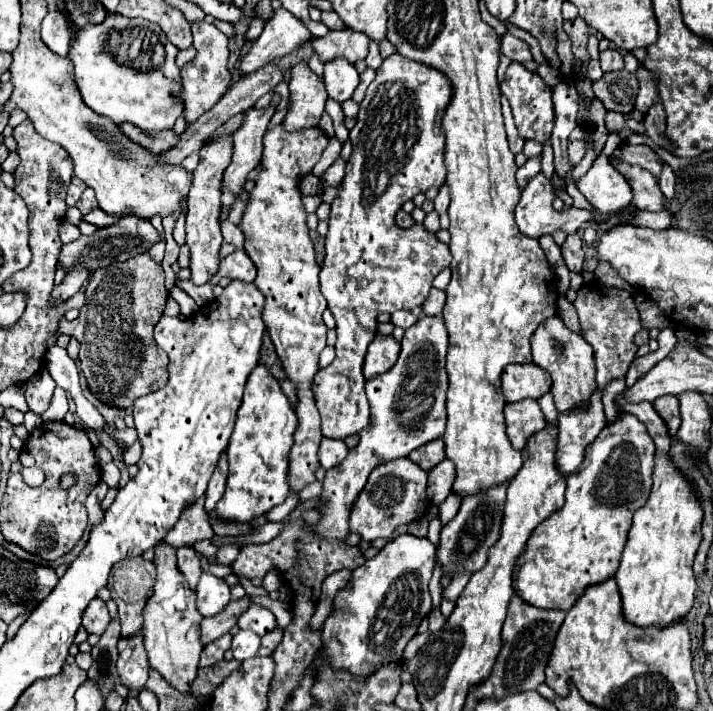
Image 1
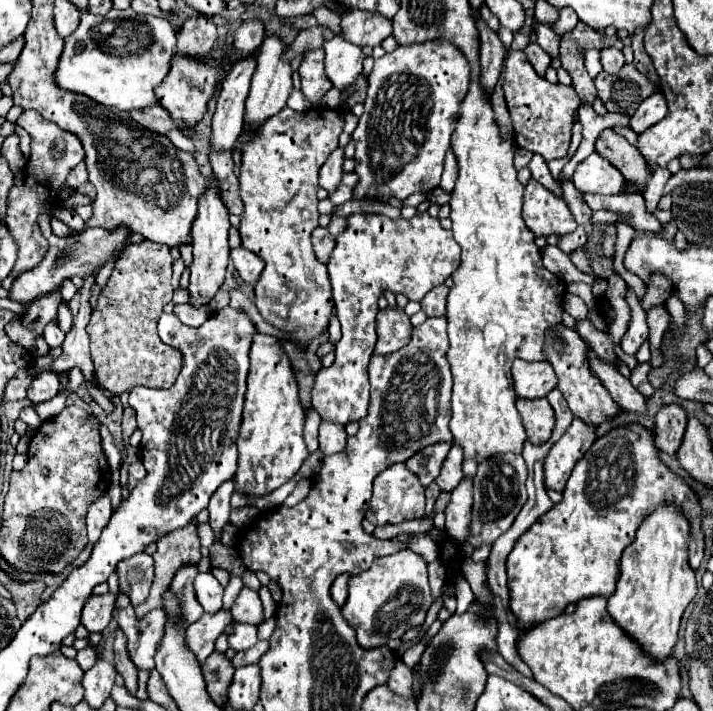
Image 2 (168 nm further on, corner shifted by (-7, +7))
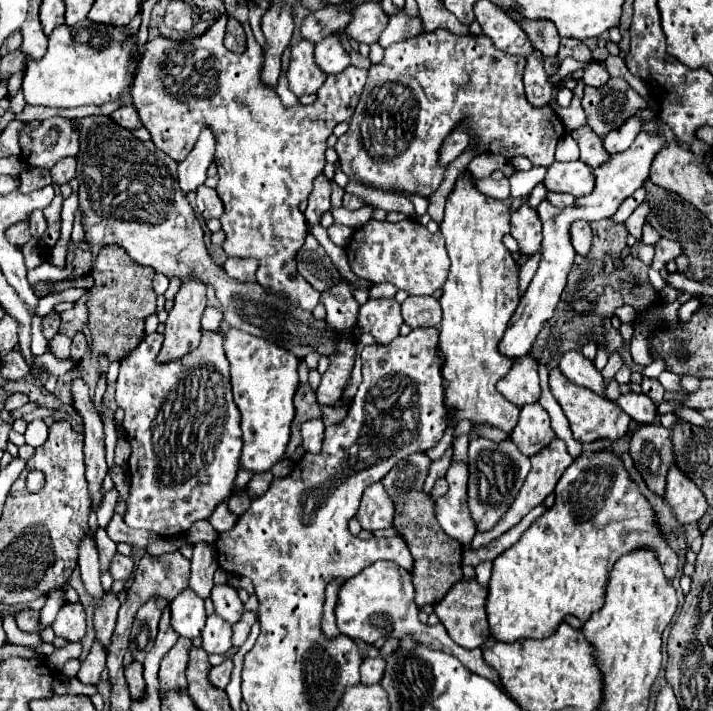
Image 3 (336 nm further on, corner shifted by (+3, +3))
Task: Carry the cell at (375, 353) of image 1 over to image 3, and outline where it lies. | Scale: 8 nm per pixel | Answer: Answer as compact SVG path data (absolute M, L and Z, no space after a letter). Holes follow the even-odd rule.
M368 299L360 305L358 325L362 333L370 333L376 343L388 343L398 337L402 315L400 303L396 299Z

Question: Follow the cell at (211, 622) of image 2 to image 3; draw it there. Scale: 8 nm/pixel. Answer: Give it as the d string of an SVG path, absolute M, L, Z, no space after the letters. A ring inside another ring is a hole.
M178 639L178 643L168 651L164 661L160 663L158 679L160 679L160 695L166 691L186 691L184 669L188 663L188 649L192 647L190 639Z

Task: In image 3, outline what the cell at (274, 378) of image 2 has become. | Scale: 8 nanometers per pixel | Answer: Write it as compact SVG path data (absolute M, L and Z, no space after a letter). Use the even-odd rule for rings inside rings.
M224 329L224 353L230 361L234 403L242 413L242 467L254 473L268 471L284 457L284 449L290 439L290 423L294 419L292 397L298 389L300 359L286 349L280 349L278 345L240 329Z

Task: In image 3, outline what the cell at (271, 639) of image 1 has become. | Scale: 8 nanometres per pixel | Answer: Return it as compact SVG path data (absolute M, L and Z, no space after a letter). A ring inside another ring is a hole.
M224 659L220 665L210 669L208 679L216 689L224 689L230 681L230 673L232 673L232 659Z

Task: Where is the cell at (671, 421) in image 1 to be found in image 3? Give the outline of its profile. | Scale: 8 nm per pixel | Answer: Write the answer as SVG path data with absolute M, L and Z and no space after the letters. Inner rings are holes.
M658 423L640 425L630 439L630 457L634 459L634 467L640 471L648 489L662 497L666 487L666 473L674 463L670 429Z

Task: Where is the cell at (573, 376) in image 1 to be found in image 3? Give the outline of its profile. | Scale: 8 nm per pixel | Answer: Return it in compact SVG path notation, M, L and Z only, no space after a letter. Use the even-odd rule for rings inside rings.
M554 369L554 371L550 373L550 389L552 389L552 395L556 397L556 401L560 403L564 415L568 417L570 429L572 429L576 441L580 441L580 443L592 443L592 441L598 441L598 439L618 441L620 437L626 435L630 417L628 417L616 403L612 403L610 399L600 397L600 395L592 393L590 389L572 385L572 383L560 373L560 369Z

